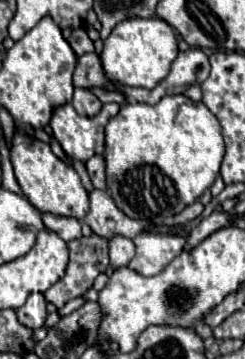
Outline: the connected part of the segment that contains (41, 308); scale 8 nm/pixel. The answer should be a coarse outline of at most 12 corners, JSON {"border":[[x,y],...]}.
{"border":[[32,293],[16,309],[18,321],[40,329],[46,321],[46,299]]}

